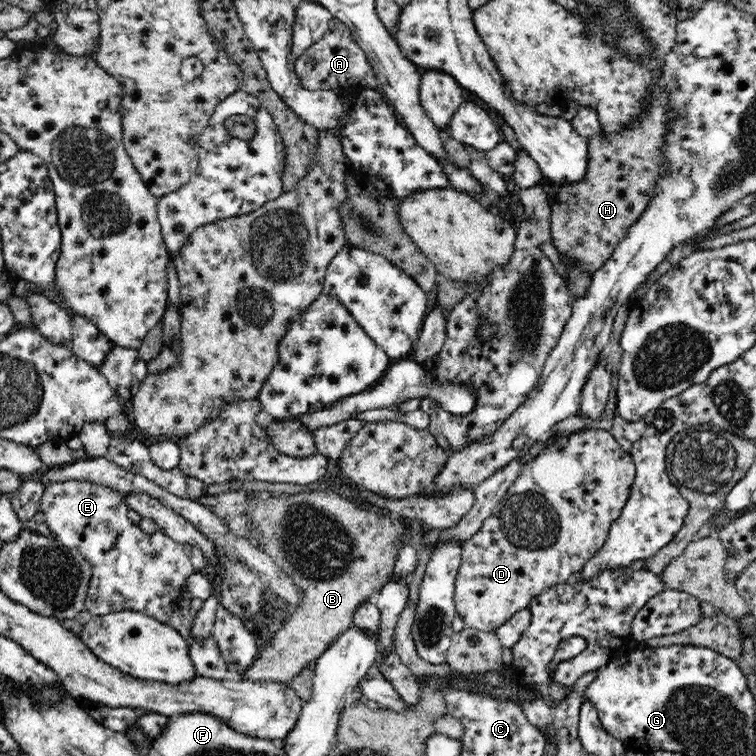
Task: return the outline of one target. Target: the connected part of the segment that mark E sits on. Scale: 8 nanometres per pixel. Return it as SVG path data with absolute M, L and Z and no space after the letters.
M82 480L46 484L40 511L45 516L51 536L62 546L78 549L91 564L91 579L83 610L93 616L131 610L143 612L163 623L168 622L180 594L186 590L187 578L196 572L183 544L170 538L162 529L152 534L144 533L138 524L128 518L129 505L124 495L111 488L94 486Z

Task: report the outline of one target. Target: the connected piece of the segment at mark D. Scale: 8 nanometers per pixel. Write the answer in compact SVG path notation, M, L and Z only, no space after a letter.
M590 429L586 432L579 431L573 434L564 434L562 437L547 438L546 448L539 452L531 461L523 465L518 478L508 488L505 498L498 502L492 514L482 523L480 530L463 545L461 564L455 578L455 593L453 597L456 612L462 616L465 626L481 630L482 632L492 632L496 628L500 628L506 620L510 620L516 612L524 610L524 608L528 609L528 604L530 600L534 599L534 596L546 592L554 584L564 584L566 580L571 579L580 572L586 561L590 560L590 557L595 555L606 542L611 524L619 518L624 506L630 499L635 474L636 471L631 453L624 451L612 434L606 430Z

